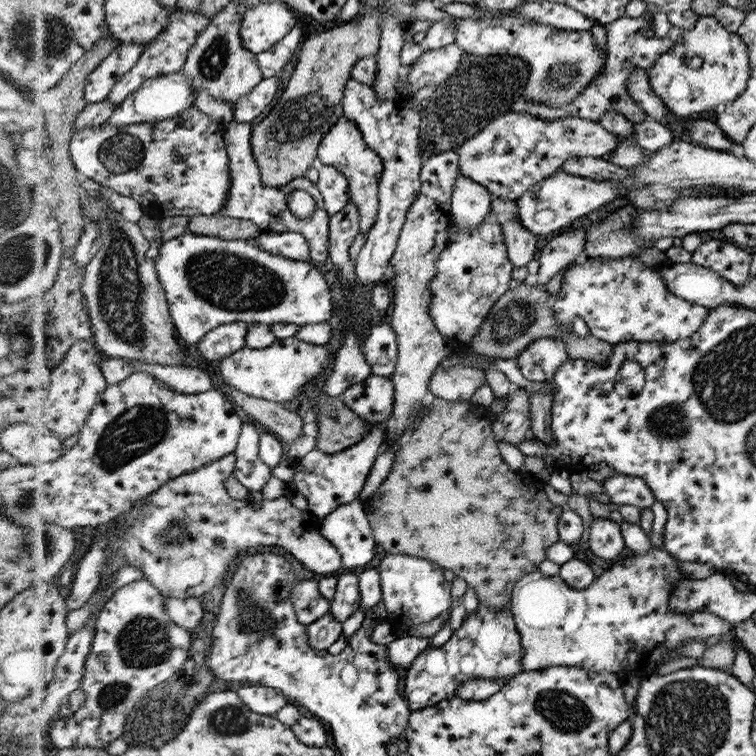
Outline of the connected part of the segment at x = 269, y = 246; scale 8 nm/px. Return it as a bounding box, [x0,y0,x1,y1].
[256,231,311,262]

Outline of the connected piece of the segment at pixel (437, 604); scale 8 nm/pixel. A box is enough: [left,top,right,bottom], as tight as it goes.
[378,553,453,634]

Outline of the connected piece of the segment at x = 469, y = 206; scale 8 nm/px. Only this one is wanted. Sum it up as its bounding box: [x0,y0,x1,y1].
[452,174,492,230]

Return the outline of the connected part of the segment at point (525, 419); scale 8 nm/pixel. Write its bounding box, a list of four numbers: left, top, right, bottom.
[494,387,531,446]

